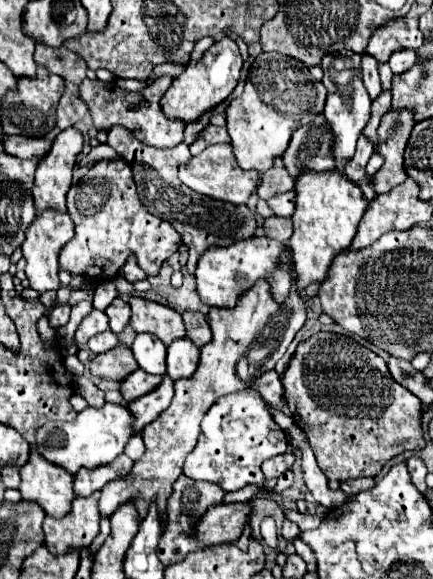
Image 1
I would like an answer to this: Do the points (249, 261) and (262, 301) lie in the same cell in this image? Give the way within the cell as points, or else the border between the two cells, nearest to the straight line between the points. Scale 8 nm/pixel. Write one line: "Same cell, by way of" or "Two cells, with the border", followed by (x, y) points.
Two cells, with the border (241, 298), (259, 281), (266, 281), (269, 284), (272, 298), (282, 305)

